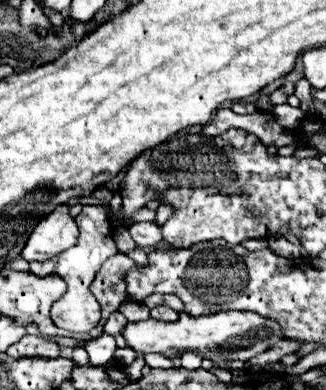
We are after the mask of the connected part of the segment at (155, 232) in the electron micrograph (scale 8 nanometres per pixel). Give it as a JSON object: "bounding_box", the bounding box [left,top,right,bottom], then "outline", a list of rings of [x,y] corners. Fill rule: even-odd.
{"bounding_box":[131,222,163,248],"outline":[[[139,222],[131,226],[131,236],[139,248],[155,248],[159,242],[163,242],[161,228],[155,222]]]}

